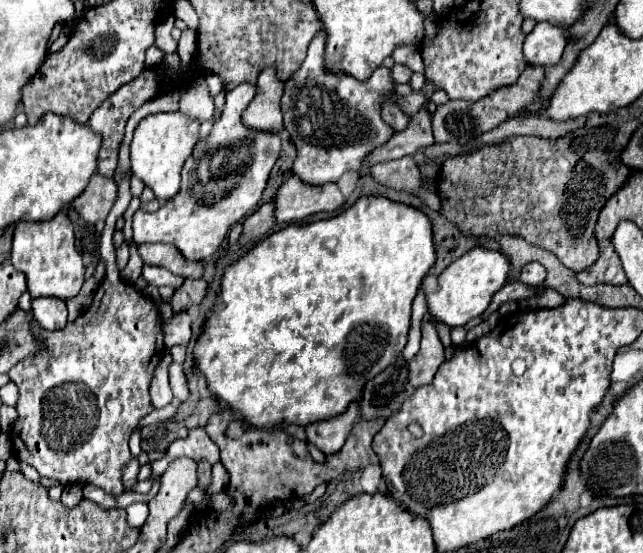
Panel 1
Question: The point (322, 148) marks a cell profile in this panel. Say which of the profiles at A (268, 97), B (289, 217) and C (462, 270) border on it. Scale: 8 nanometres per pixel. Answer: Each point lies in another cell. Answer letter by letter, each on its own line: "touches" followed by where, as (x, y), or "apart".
A: touches (280, 106)
B: touches (310, 184)
C: apart

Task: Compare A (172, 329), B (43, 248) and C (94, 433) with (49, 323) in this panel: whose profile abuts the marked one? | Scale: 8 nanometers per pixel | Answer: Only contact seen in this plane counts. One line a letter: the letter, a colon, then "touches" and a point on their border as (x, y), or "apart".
A: apart
B: touches (51, 296)
C: touches (48, 329)

